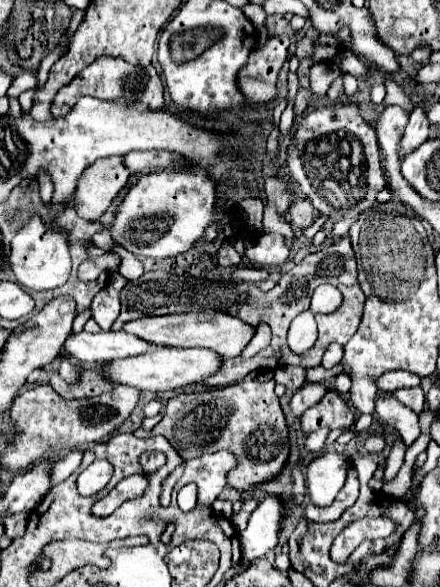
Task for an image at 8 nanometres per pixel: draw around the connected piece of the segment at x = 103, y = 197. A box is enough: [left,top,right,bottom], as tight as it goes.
[75,156,129,220]

